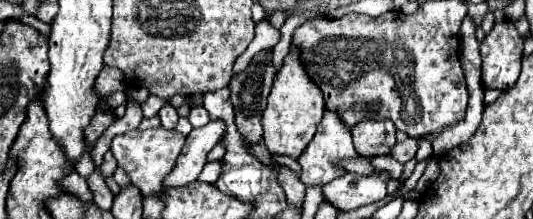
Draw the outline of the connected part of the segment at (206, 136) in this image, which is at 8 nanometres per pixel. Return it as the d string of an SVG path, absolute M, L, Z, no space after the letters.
M208 122L202 128L194 128L186 138L186 144L178 156L178 162L164 178L166 188L180 188L198 178L206 164L206 154L222 140L224 136L224 122Z

